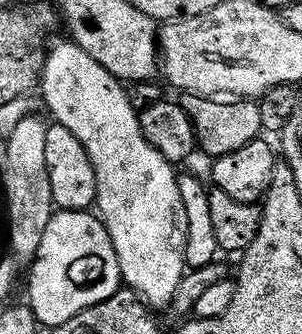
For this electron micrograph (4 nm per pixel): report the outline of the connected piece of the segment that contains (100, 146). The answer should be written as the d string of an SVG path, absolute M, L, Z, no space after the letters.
M62 39L48 46L45 66L41 69L40 89L41 97L53 116L52 120L67 127L67 131L71 131L71 135L83 143L83 151L87 151L87 159L91 159L97 184L95 209L105 225L107 235L111 235L122 282L140 294L150 306L168 306L181 277L187 272L187 210L183 208L183 199L179 199L174 166L158 149L151 147L151 143L147 143L139 127L138 112L128 102L126 86L106 69L99 67L99 63L95 63L95 59L91 59L91 55L87 55L87 51L83 51L83 47L75 42Z

